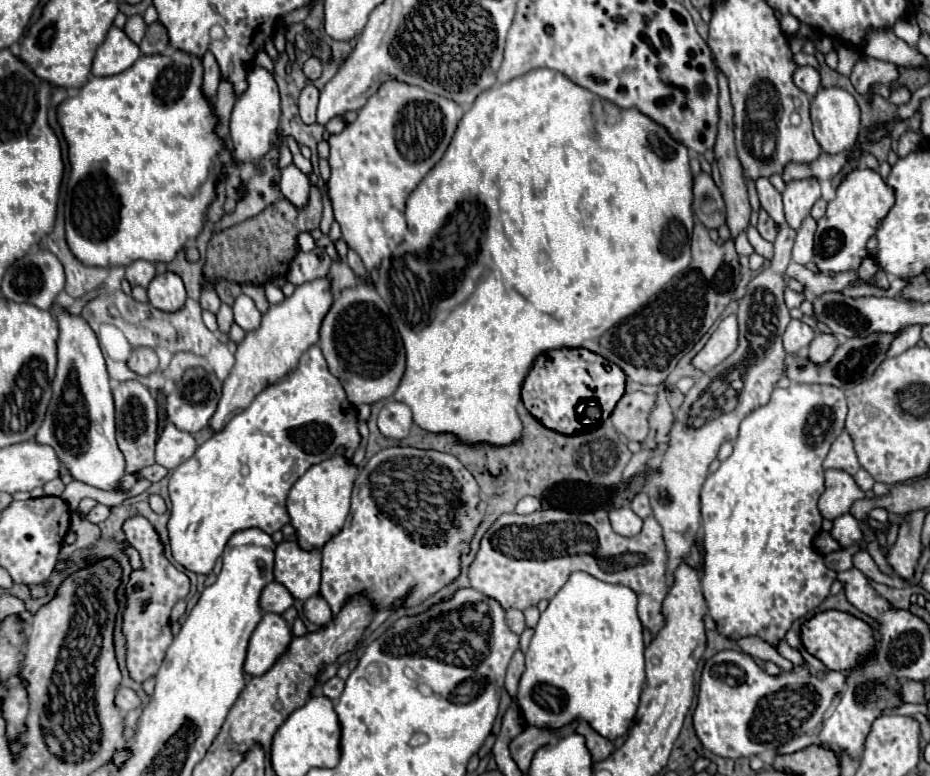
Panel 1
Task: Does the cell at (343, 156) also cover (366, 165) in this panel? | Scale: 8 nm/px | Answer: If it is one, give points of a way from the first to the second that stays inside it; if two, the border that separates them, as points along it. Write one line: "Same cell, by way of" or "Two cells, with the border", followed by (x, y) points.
Same cell, by way of (354, 163)

